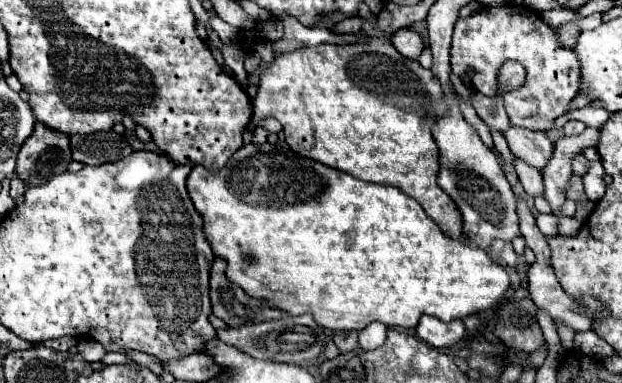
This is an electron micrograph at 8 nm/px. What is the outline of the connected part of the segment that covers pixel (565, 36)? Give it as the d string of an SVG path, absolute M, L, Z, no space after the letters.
M567 22L563 26L557 28L557 36L559 36L559 42L565 46L565 48L571 48L575 50L575 44L577 44L577 38L579 38L581 30L575 22Z

